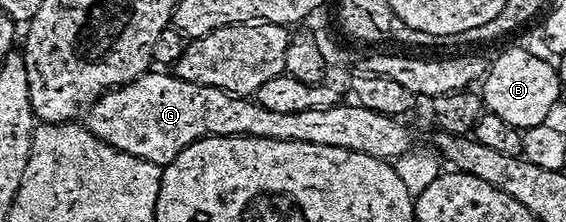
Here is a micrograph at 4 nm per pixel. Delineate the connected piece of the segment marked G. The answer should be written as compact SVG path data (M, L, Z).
M172 72L141 74L124 86L105 90L87 107L86 118L87 114L86 125L95 138L161 168L169 166L178 152L203 138L247 136L326 144L385 160L395 160L400 154L408 153L413 145L407 128L400 123L403 121L365 106L337 104L306 108L306 112L270 112L270 108L262 108L247 97L202 84L190 84Z

